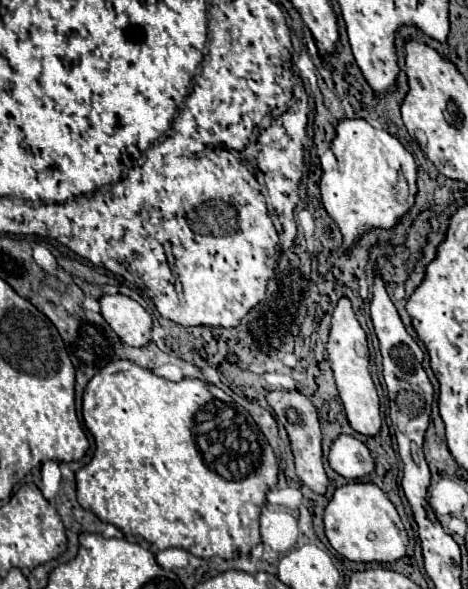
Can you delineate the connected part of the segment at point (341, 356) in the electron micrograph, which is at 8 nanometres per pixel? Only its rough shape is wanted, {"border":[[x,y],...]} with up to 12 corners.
{"border":[[340,297],[328,361],[350,427],[380,431],[366,333]]}

